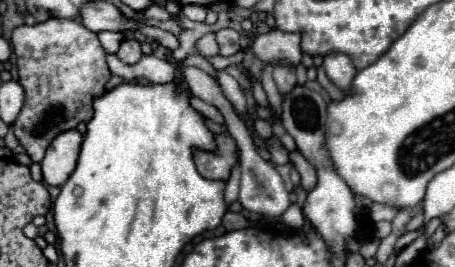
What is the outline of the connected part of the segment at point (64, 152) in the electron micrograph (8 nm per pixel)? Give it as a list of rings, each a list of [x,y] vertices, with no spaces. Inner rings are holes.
[[[67,130],[53,138],[53,144],[49,144],[41,162],[43,180],[49,186],[61,186],[71,176],[77,164],[81,142],[83,136],[77,130]]]

